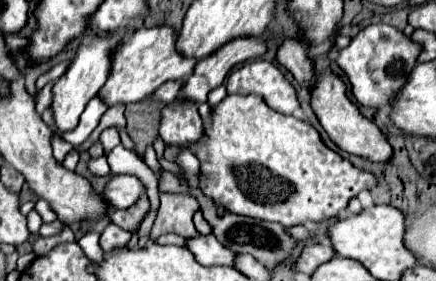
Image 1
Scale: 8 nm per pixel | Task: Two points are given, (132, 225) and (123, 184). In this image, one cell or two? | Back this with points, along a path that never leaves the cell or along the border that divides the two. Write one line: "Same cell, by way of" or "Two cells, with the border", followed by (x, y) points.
Two cells, with the border (112, 211), (128, 209), (130, 206), (133, 206), (135, 203), (137, 203), (137, 201), (144, 194), (146, 194)

